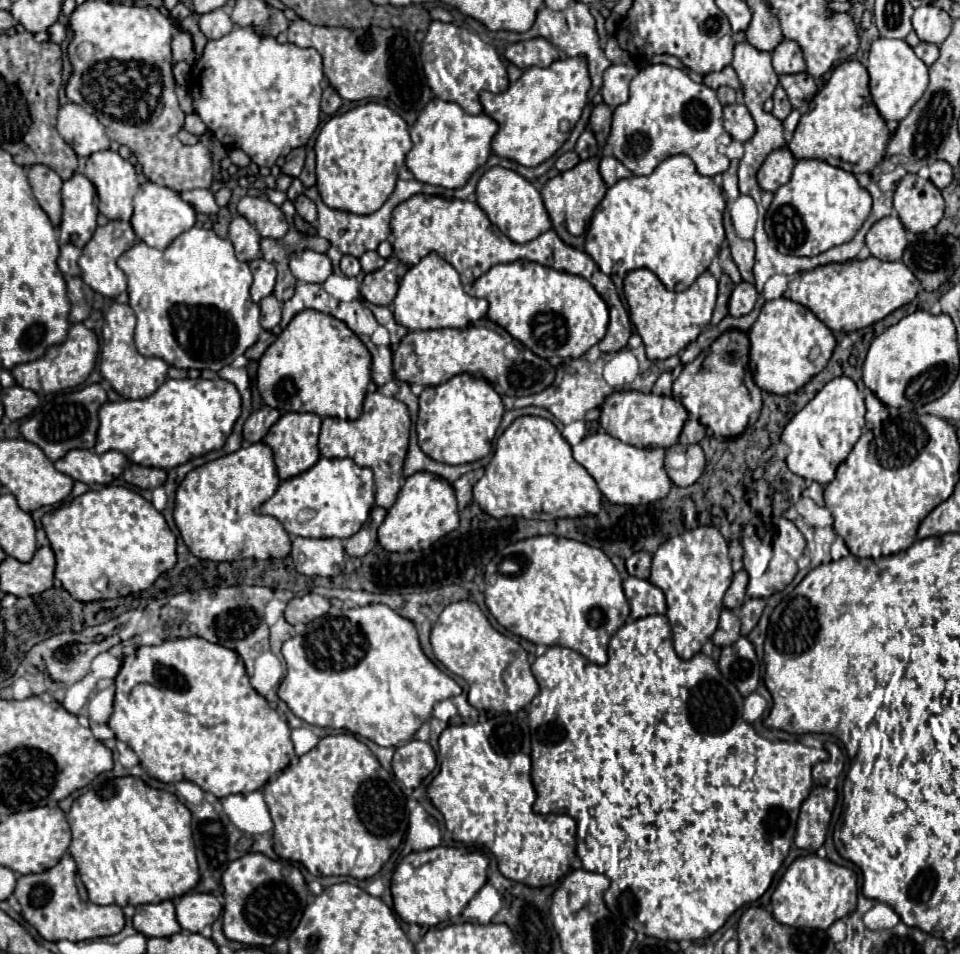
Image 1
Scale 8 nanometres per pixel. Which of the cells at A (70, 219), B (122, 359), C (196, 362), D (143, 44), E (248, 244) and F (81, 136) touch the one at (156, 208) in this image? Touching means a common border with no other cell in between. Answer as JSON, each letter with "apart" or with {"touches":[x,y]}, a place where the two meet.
{"A":"apart","B":"apart","C":{"touches":[167,246]},"D":{"touches":[163,184]},"E":"apart","F":"apart"}

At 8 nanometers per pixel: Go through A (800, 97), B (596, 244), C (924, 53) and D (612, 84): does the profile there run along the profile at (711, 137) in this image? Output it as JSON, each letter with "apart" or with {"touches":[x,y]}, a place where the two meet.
{"A":"apart","B":{"touches":[671,156]},"C":"apart","D":{"touches":[628,89]}}

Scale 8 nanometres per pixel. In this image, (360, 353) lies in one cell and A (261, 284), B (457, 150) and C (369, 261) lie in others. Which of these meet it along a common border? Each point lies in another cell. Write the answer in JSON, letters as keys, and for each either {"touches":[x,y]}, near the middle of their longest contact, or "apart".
{"A":"apart","B":"apart","C":"apart"}

